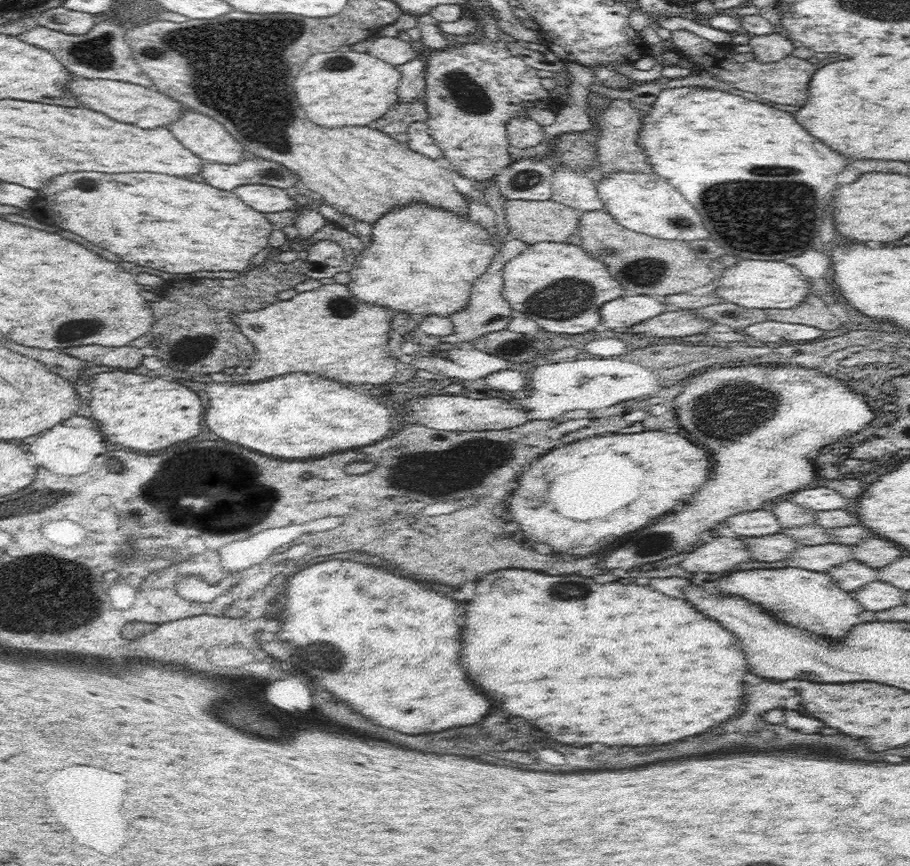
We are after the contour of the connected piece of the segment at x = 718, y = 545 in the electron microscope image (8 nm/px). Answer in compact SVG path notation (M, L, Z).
M713 537L710 542L696 545L689 550L686 560L682 562L682 568L688 572L704 570L712 574L722 574L724 570L748 560L751 560L749 550L740 537Z

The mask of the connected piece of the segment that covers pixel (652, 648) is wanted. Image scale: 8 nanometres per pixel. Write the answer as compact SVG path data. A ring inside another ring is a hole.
M520 568L496 570L476 584L476 594L470 600L468 610L466 610L466 624L462 628L460 656L462 656L460 662L466 668L470 680L482 682L476 686L490 698L494 706L498 704L502 708L508 708L510 714L524 716L524 720L532 720L532 724L544 724L544 728L548 728L548 734L556 736L556 740L564 738L564 744L602 742L606 746L616 746L616 744L618 746L644 746L644 744L668 744L670 740L680 740L686 736L702 734L706 732L706 728L712 728L714 722L728 720L730 716L736 714L738 702L742 698L742 688L744 688L742 678L748 672L746 658L740 650L740 640L732 632L724 630L716 620L700 614L686 600L670 598L666 594L652 590L650 586L620 584L620 582L596 584L594 580L582 578L578 574L548 576L548 574L538 574L538 572L520 570Z

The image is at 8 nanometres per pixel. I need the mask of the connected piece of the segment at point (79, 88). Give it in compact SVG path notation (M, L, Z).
M74 77L68 84L68 90L84 106L88 106L96 112L104 112L104 114L108 112L106 116L110 116L114 120L120 120L120 122L128 122L128 124L136 125L144 130L165 127L172 124L172 122L178 122L187 111L180 102L153 87L145 87L124 81Z

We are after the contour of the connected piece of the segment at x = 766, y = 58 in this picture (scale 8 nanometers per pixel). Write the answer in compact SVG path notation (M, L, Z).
M772 32L766 36L751 35L749 45L756 60L771 63L790 56L795 49L792 40L786 35Z

